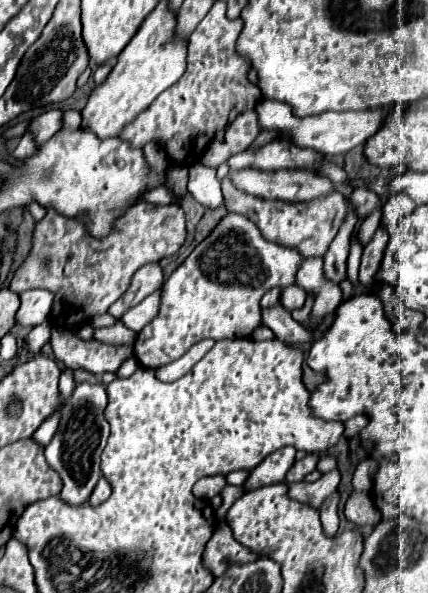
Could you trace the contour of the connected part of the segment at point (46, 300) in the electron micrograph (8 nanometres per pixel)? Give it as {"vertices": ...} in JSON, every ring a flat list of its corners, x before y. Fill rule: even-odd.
{"vertices":[[26,290,20,294,20,310,16,314,16,322,22,326,38,326,48,320,54,294,50,290]]}

